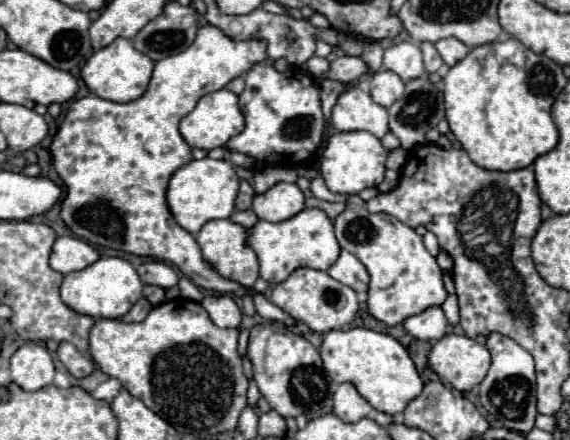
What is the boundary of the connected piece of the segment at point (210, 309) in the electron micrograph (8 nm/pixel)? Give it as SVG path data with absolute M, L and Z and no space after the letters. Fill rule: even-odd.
M211 295L201 301L205 311L209 313L211 321L217 327L239 327L241 323L241 309L229 295Z

